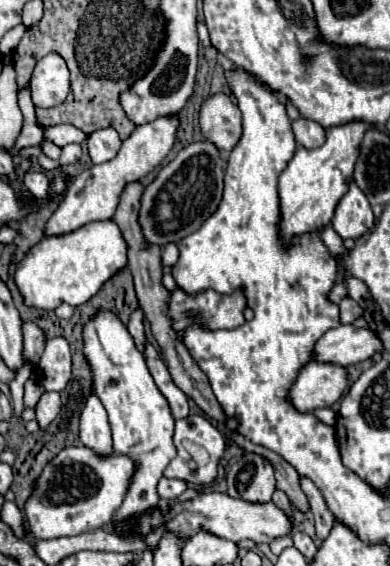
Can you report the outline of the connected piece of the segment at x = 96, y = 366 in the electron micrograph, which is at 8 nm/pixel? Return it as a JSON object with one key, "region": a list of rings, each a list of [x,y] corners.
{"region":[[[98,309],[82,329],[84,357],[92,369],[94,389],[102,405],[108,411],[114,451],[118,455],[128,455],[136,463],[136,473],[132,475],[130,489],[124,497],[124,503],[114,515],[114,521],[128,519],[132,515],[150,511],[158,505],[156,485],[162,479],[164,469],[176,457],[176,447],[172,443],[174,417],[166,397],[156,389],[152,375],[146,367],[144,355],[136,349],[132,335],[126,325],[110,309]]]}

